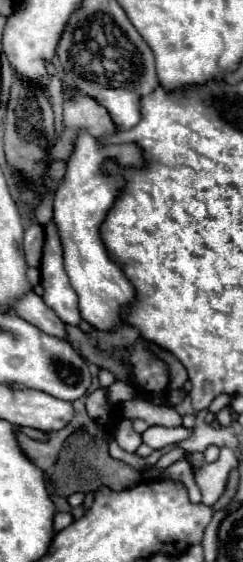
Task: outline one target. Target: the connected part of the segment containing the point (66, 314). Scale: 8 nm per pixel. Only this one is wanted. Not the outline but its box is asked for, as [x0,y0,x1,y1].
[41,222,79,326]

